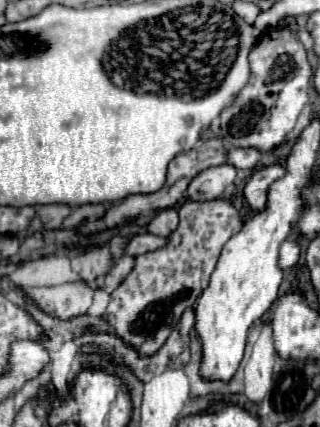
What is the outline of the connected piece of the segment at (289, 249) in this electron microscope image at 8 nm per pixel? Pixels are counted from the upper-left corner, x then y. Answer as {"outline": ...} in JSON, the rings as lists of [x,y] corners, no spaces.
{"outline":[[[296,237],[288,239],[282,243],[282,249],[280,249],[280,267],[282,269],[290,269],[292,265],[296,265],[300,259],[300,243]]]}

